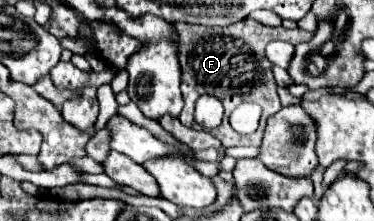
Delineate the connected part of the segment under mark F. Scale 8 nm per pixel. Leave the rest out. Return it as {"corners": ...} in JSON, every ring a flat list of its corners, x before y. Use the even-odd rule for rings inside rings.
{"corners":[[245,18,241,22,235,22,225,28,209,28,209,26,197,26,197,24,187,24,187,22,173,22,173,28,177,32,177,56,179,56,179,66,181,66,181,92,185,106,179,114,179,122,189,126,189,128,201,128,193,120,193,106,199,96,209,94,217,96,223,102,223,124,211,130,211,134,225,146,259,146,263,140,263,130,265,130,265,120,281,108,279,96,277,96,277,82,273,78,273,64,265,56,265,46,271,40,283,40,293,46,301,42,309,42,313,38,311,32,305,32,301,28,287,30,283,26,279,28,269,28,253,18],[241,102,255,102,263,108,261,124,251,136,241,136,229,126,229,114,233,108,237,108]]}

